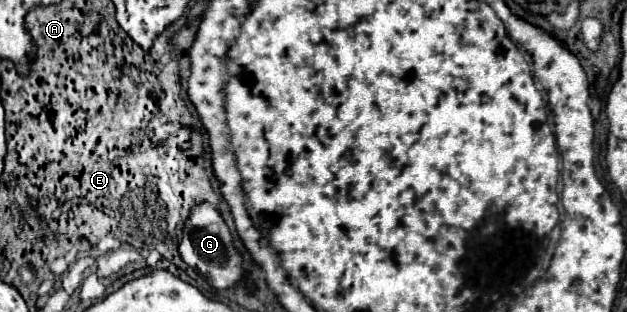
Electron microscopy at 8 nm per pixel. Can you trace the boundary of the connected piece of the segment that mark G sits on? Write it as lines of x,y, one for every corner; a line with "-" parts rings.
206,201
194,205
188,219
184,221
178,251
180,257
216,289
228,289
242,277
242,257
234,249
230,229
220,217
220,213

